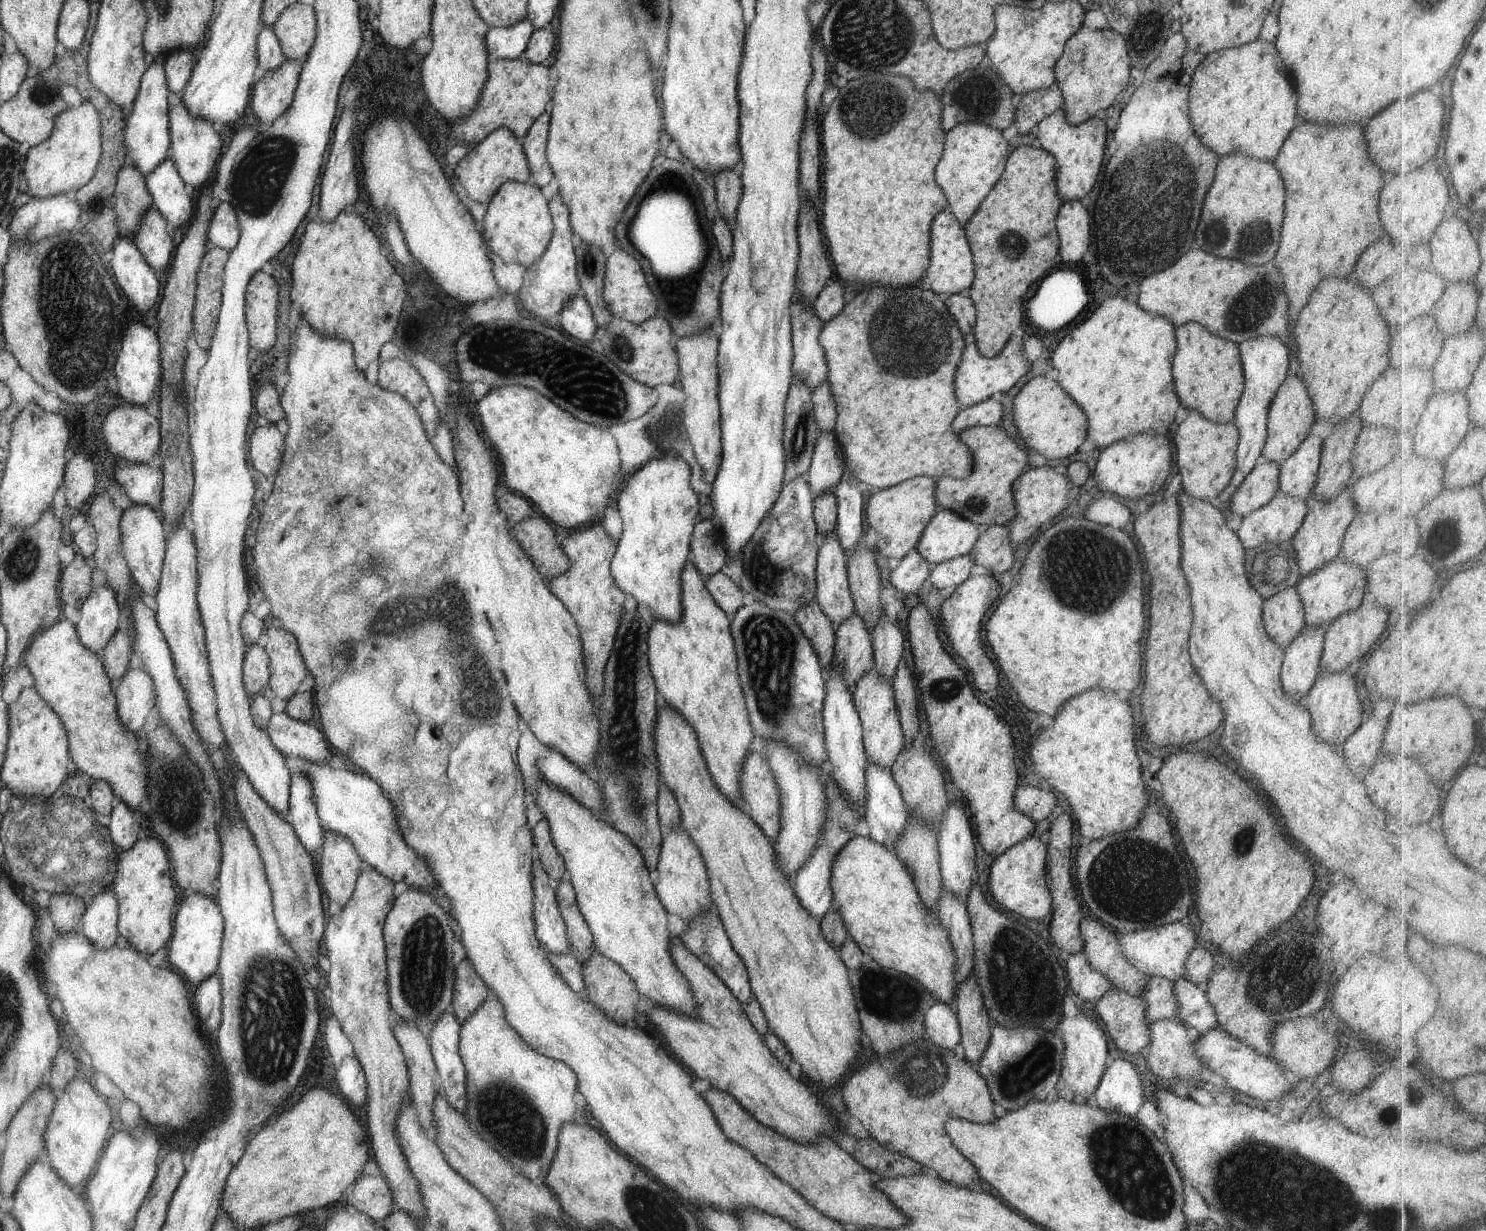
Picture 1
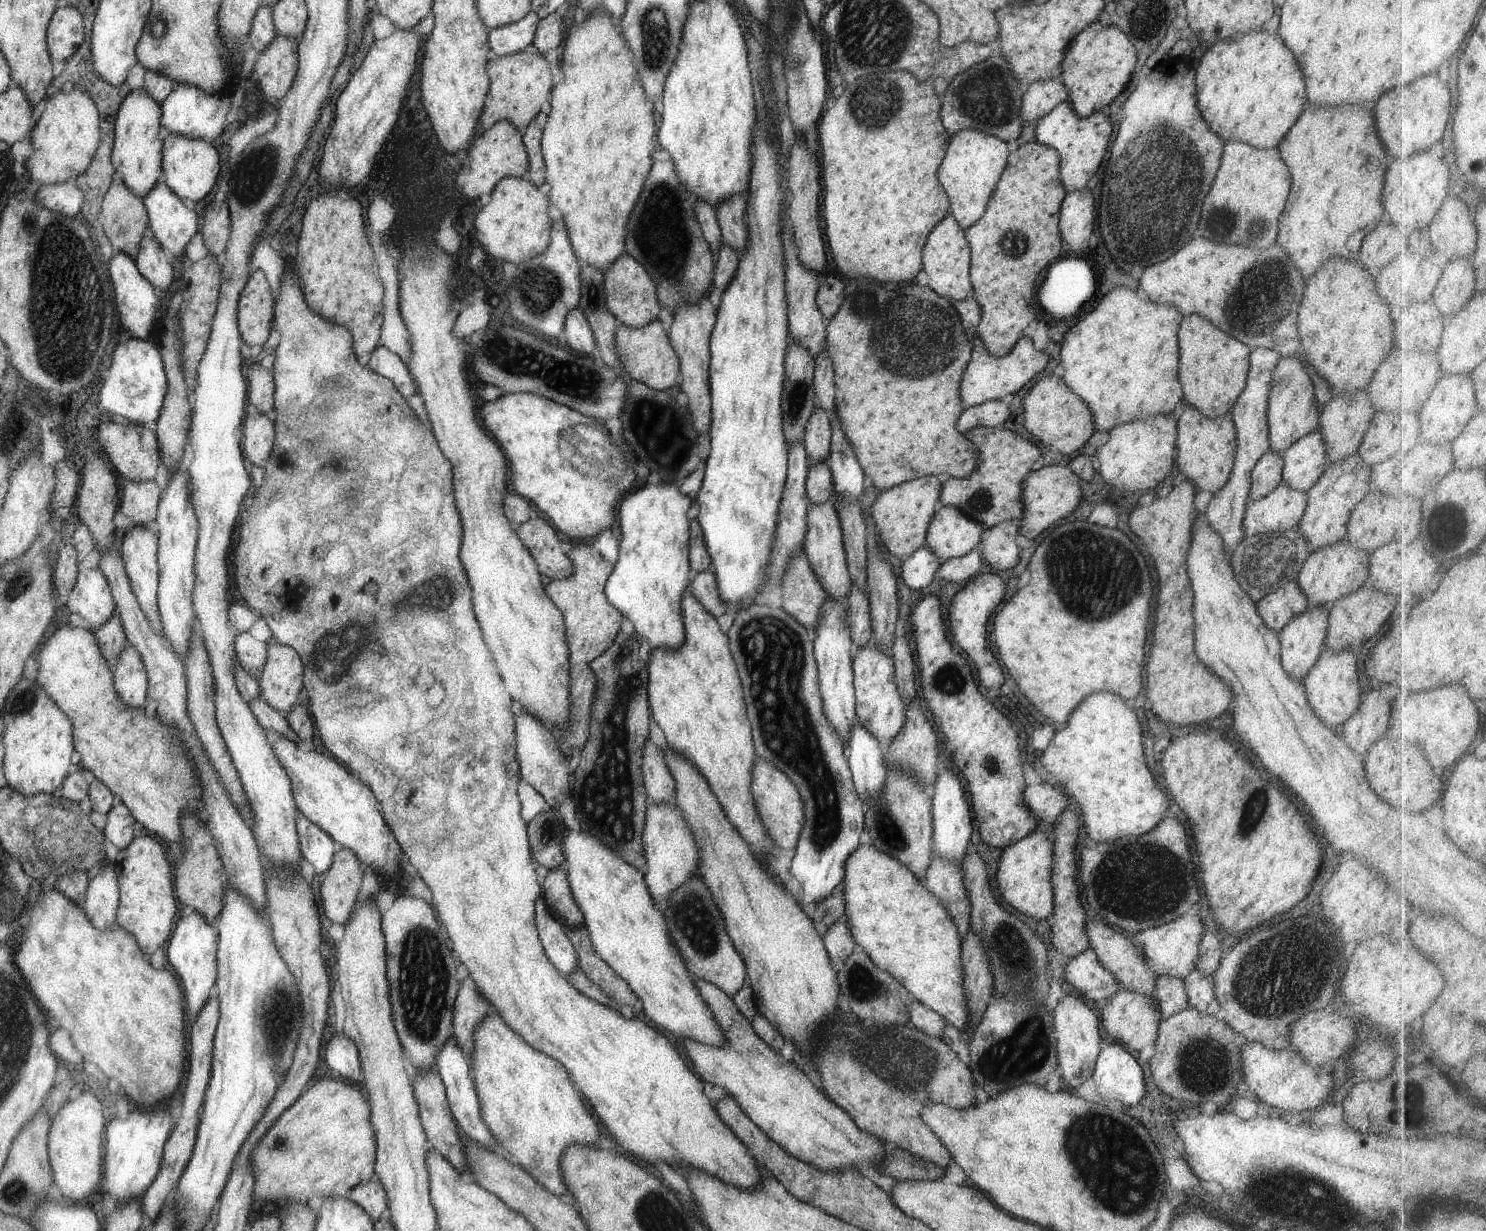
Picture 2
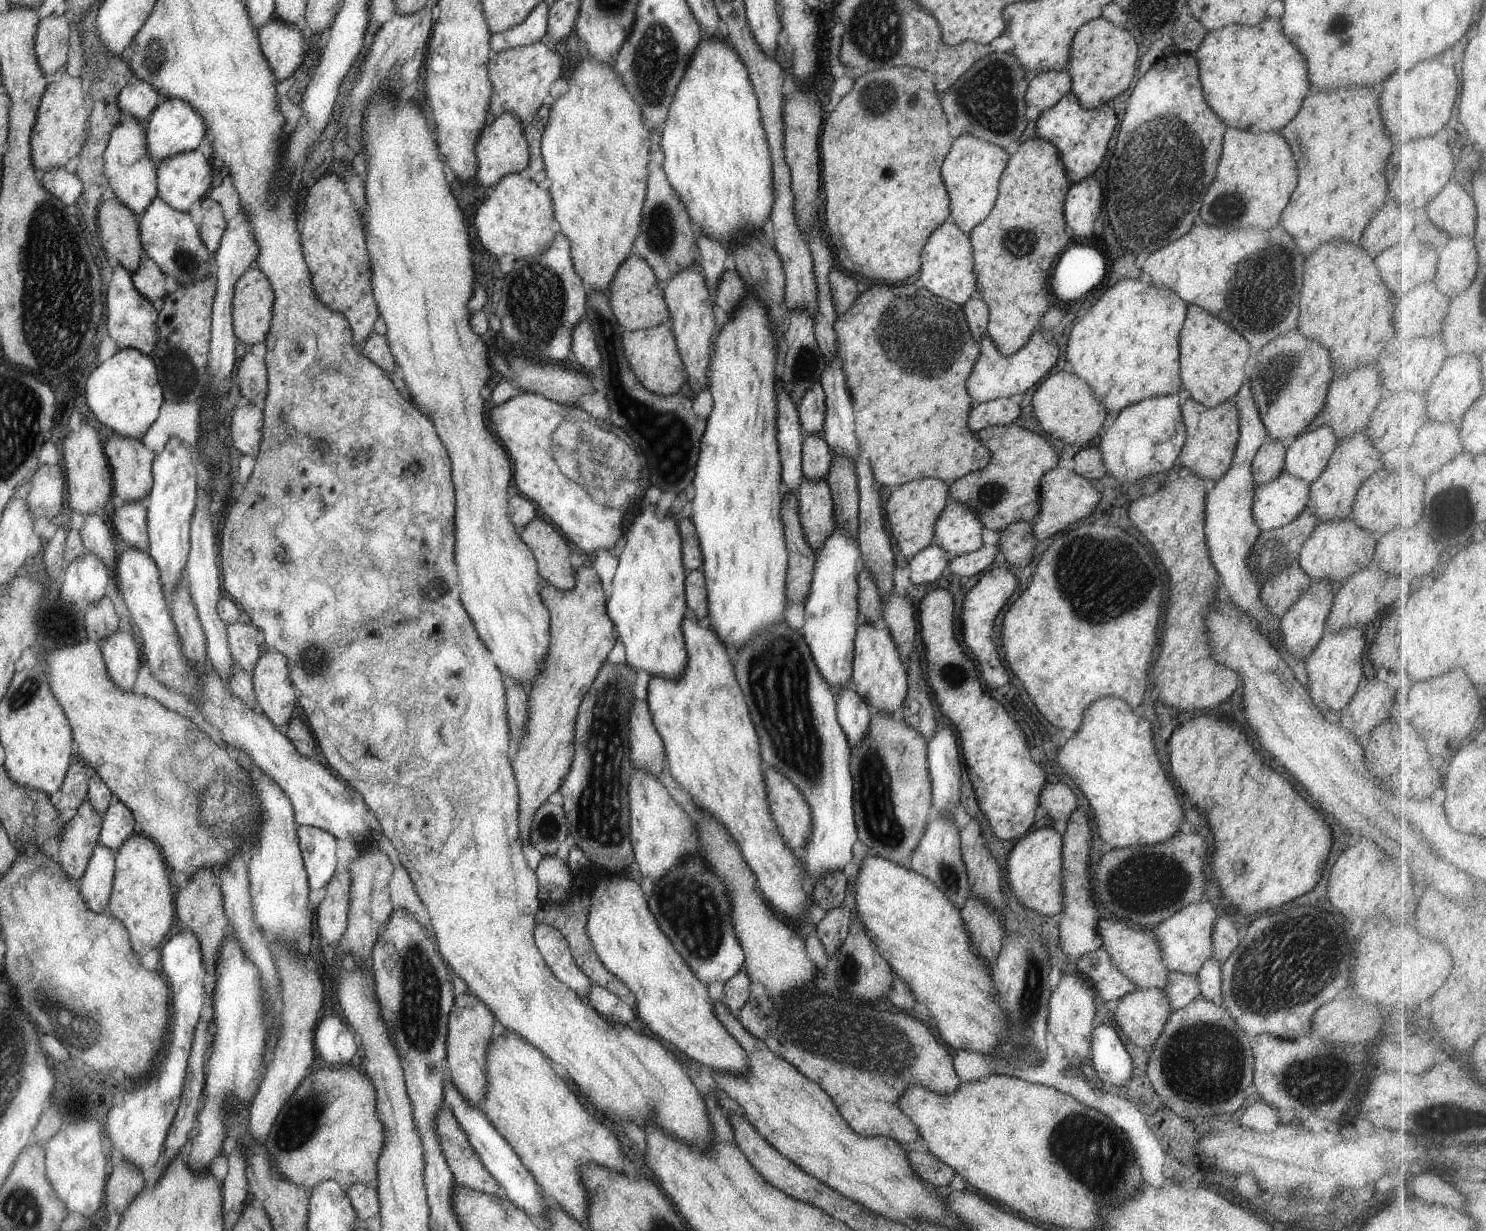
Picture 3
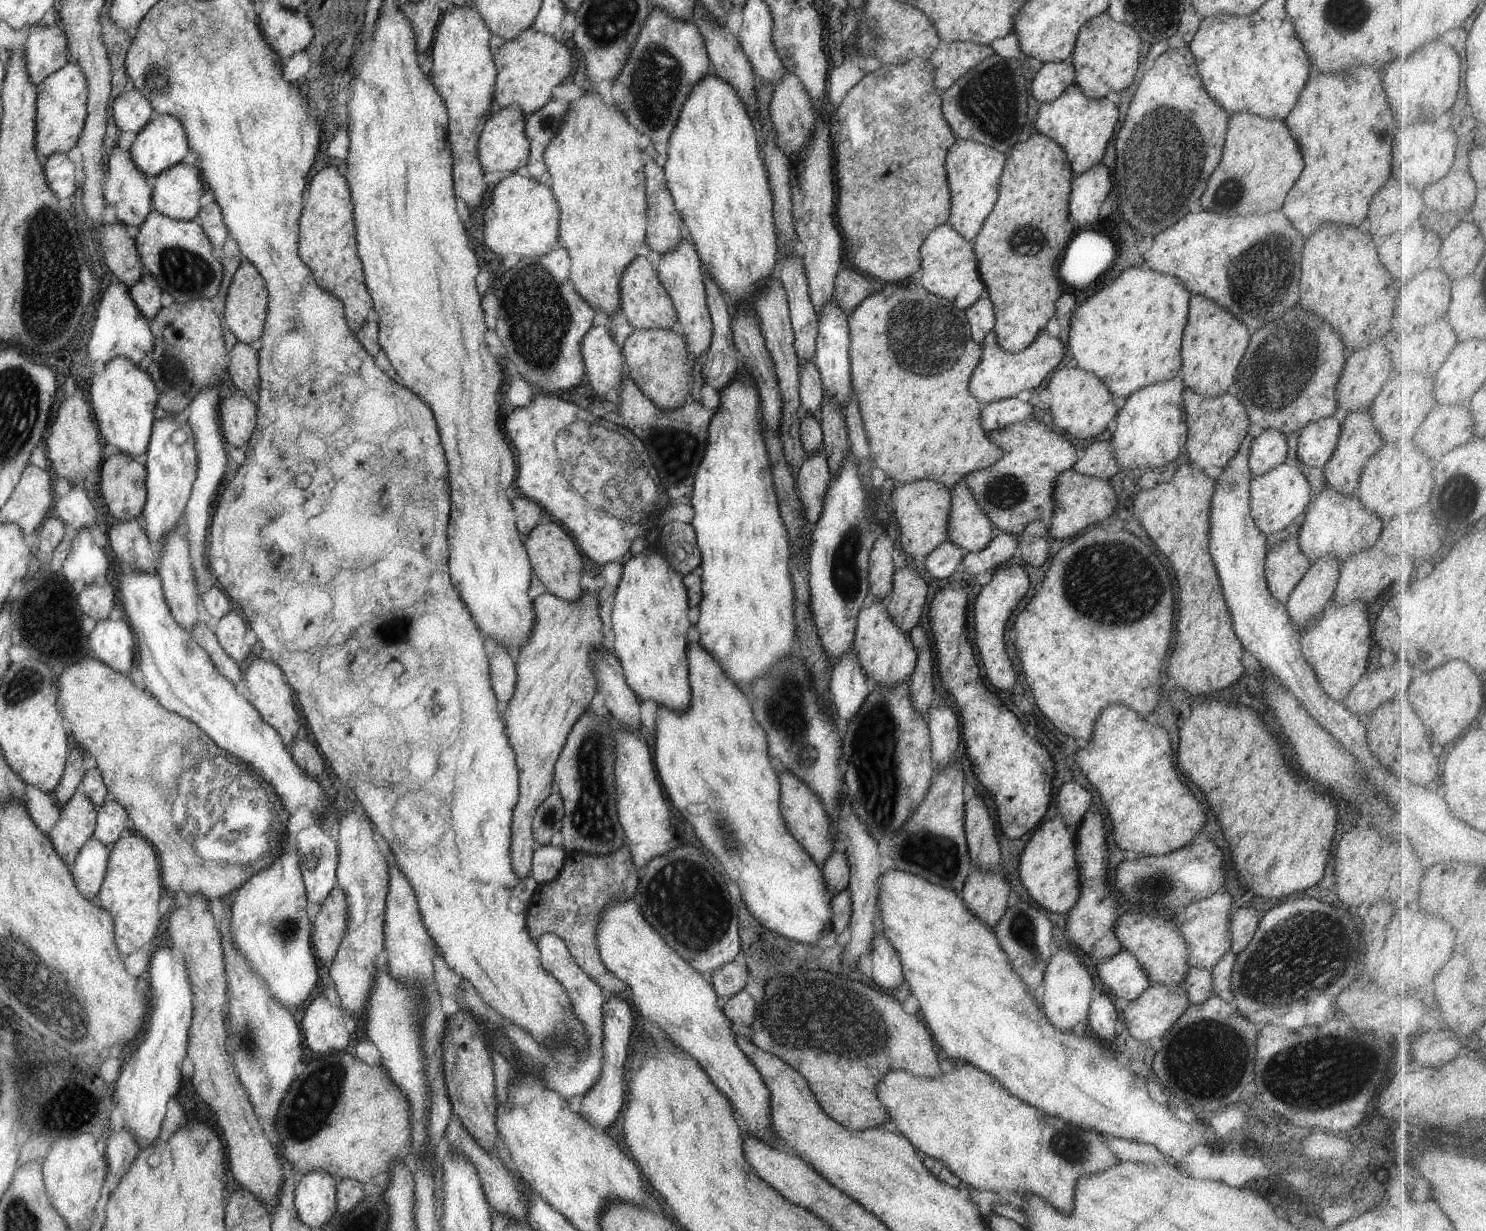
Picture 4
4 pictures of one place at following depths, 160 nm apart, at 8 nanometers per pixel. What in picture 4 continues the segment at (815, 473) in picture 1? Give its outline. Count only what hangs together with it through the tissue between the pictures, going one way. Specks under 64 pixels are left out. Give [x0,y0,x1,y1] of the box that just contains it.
[799,361,825,417]

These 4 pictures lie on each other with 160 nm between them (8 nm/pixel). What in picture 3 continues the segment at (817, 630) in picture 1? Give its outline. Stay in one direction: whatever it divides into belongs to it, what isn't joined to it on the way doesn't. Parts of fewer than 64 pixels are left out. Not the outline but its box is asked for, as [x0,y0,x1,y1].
[781,494,816,604]

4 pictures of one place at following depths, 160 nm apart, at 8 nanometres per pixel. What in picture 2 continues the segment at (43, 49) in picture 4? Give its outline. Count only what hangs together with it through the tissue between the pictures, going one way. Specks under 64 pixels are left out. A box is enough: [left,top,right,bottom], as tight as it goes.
[48,5,84,60]

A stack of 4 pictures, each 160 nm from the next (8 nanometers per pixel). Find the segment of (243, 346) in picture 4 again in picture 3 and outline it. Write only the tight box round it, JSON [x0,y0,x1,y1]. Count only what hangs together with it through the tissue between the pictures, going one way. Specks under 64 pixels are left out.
[229,353,268,459]

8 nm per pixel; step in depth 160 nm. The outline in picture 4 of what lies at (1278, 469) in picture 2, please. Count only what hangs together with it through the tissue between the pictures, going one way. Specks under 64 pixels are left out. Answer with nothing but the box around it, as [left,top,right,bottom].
[1249,429,1288,477]

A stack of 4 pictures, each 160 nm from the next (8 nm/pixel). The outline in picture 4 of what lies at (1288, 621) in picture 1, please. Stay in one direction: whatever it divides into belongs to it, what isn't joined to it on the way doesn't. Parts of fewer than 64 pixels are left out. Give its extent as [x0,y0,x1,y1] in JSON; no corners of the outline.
[1265,534,1309,604]

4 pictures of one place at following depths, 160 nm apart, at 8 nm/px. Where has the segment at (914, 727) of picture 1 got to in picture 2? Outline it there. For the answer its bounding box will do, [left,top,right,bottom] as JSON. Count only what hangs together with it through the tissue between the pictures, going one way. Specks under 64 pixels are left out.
[891,634,916,706]

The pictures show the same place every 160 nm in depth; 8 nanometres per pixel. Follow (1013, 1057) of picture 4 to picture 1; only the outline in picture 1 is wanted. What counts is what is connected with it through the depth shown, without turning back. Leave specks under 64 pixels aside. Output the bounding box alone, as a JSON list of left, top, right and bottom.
[830,835,958,1005]

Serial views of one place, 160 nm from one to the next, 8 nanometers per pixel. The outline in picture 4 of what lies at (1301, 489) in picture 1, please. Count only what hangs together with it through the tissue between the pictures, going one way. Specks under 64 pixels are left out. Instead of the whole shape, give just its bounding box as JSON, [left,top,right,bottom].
[1297,415,1341,470]

